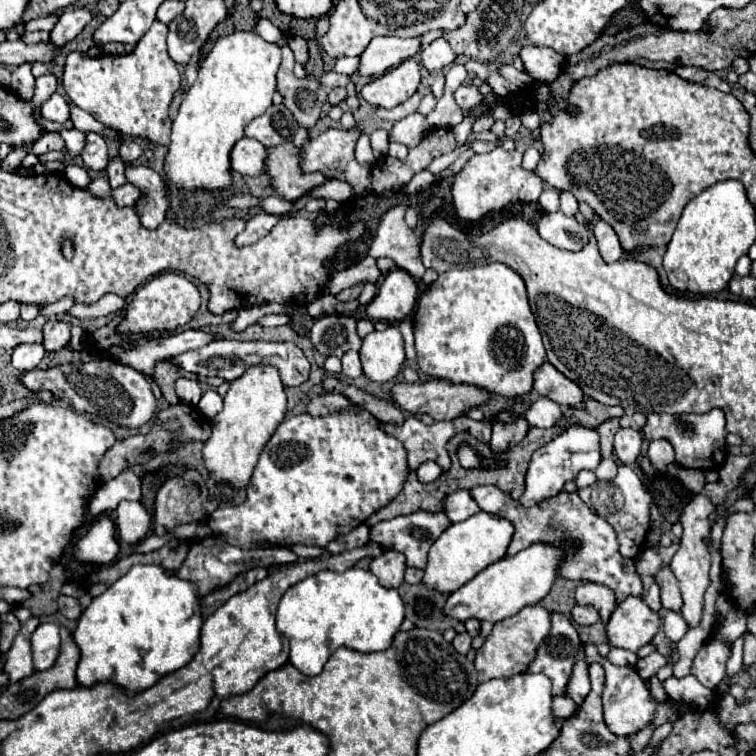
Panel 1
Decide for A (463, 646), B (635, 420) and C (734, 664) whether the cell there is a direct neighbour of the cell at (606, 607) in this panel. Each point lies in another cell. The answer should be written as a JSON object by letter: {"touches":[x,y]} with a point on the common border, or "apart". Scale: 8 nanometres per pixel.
{"A":"apart","B":"apart","C":"apart"}

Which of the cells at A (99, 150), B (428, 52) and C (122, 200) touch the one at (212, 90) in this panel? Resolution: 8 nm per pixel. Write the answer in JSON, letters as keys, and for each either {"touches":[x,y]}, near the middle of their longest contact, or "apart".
{"A":"apart","B":"apart","C":"apart"}

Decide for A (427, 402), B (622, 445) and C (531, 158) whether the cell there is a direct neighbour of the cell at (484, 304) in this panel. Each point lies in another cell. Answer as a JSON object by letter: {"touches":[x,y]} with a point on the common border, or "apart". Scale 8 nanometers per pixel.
{"A":{"touches":[463,384]},"B":"apart","C":"apart"}

